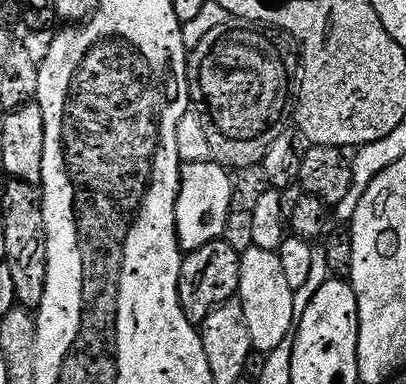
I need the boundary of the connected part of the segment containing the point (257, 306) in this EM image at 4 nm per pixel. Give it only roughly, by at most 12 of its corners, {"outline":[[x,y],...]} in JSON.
{"outline":[[271,250],[241,253],[239,299],[258,353],[293,326],[294,288]]}

